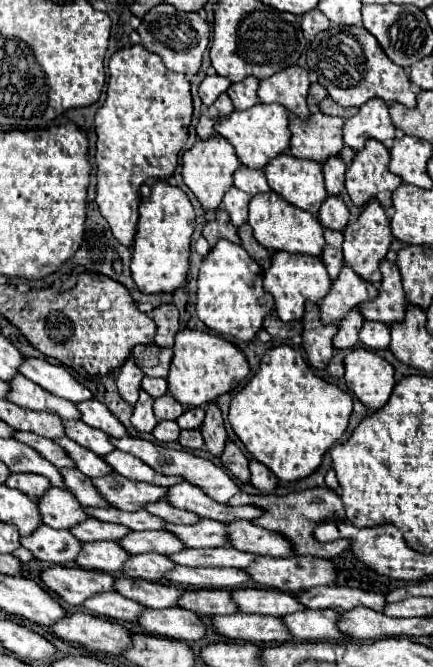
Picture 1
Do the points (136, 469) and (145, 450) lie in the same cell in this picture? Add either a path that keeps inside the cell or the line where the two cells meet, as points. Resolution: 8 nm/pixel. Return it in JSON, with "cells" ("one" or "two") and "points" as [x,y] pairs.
{"cells":"two","points":[[116,448],[119,451],[124,451],[138,457],[143,463],[149,465],[151,469],[154,469],[161,475],[179,476],[183,478],[183,481]]}

